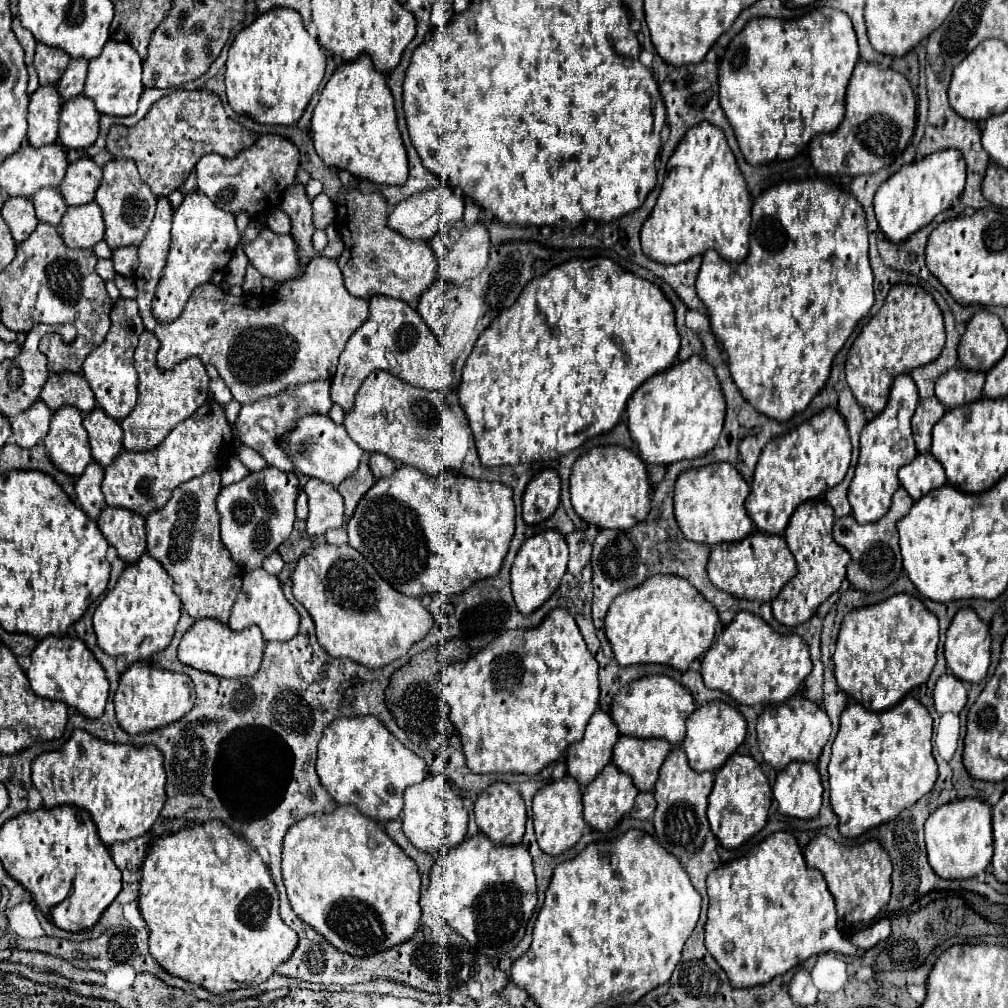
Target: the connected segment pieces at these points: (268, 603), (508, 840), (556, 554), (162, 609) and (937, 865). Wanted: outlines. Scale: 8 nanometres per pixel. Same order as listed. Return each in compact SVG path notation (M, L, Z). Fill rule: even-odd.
M256 568L256 570L244 574L242 588L238 592L234 606L232 606L230 622L228 622L228 626L232 630L242 630L244 626L250 626L250 624L256 624L262 630L262 636L266 640L278 640L278 642L284 642L284 640L290 640L292 636L296 636L298 624L300 624L298 612L284 598L280 580L274 574L264 572L262 568Z
M494 782L482 794L478 794L474 804L478 828L500 846L510 846L522 842L526 828L526 806L520 792L506 784Z
M556 530L540 532L520 546L512 566L512 592L514 602L522 614L534 612L552 596L552 592L560 586L560 578L566 572L566 564L568 564L568 544L564 536L558 534Z
M144 554L138 562L128 564L116 586L102 598L94 612L94 632L98 646L110 656L124 656L128 664L136 662L144 654L144 642L154 642L154 654L164 650L174 636L174 628L182 610L180 598L174 594L172 586L174 580L170 574L150 554Z
M962 798L936 808L926 820L926 852L932 870L940 878L974 878L992 860L990 806L976 798Z

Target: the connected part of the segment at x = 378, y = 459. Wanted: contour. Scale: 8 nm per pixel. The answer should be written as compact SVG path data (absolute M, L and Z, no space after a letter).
M370 454L370 460L368 460L368 464L370 464L370 470L372 470L372 474L376 476L376 478L384 478L384 476L392 476L392 472L396 470L396 464L388 458L388 456L384 456L384 454Z

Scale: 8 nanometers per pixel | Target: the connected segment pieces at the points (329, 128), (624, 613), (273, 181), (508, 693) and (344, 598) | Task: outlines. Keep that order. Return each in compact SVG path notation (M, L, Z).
M368 54L340 64L326 82L312 116L312 140L318 156L354 176L376 184L404 184L408 178L408 158L398 130L394 98L382 72L378 72Z
M656 574L616 596L606 614L606 636L620 666L652 662L684 672L692 660L706 654L714 642L716 624L718 612L714 604L704 600L688 580L672 574Z
M278 134L260 136L250 148L240 152L236 158L224 160L224 156L208 154L196 164L198 190L204 192L216 206L238 212L244 210L250 216L258 212L274 212L280 204L284 190L296 182L300 168L300 152L294 142Z
M554 608L544 620L542 624L538 624L536 628L530 630L506 630L500 636L496 636L486 648L482 648L478 654L474 654L472 658L468 658L466 662L456 662L450 664L438 678L438 688L440 688L440 696L448 702L448 706L452 708L450 720L454 724L454 728L460 734L462 746L464 746L464 754L466 754L466 764L472 772L476 774L488 774L488 772L524 772L524 774L536 774L540 772L546 764L558 760L564 750L568 748L568 744L580 740L580 736L584 734L584 728L590 720L590 716L598 710L598 664L596 658L588 652L584 638L580 636L580 630L574 622L574 618L564 610L564 608Z
M320 544L306 550L296 564L292 582L294 598L314 620L320 646L334 658L350 658L368 668L380 668L402 658L434 626L434 616L422 606L420 598L394 590L348 544Z

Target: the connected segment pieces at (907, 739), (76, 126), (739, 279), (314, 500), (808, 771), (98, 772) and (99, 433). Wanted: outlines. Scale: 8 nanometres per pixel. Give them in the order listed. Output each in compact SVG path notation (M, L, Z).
M906 696L894 708L882 710L878 714L864 710L862 704L852 702L844 708L840 716L840 730L832 744L832 756L828 764L830 774L830 802L838 816L838 830L846 838L860 836L868 828L896 818L904 808L912 806L918 798L928 794L938 778L938 768L932 756L932 716L926 706L914 696Z
M84 94L64 102L60 112L58 142L62 142L64 148L74 150L92 146L98 138L98 118L100 112L96 110L96 104Z
M818 178L816 180L780 182L778 186L768 188L760 198L754 200L754 206L752 206L750 252L748 252L746 260L728 262L724 258L720 258L714 250L708 250L702 256L702 266L700 266L700 272L698 272L698 278L696 278L696 290L698 290L698 296L708 310L712 332L724 344L724 350L728 354L728 366L730 366L732 380L740 388L742 396L746 396L746 400L758 412L764 412L768 418L774 418L774 420L780 420L780 422L788 420L796 412L802 412L810 404L810 400L818 394L818 390L824 386L824 382L830 374L830 366L832 366L834 356L844 346L844 342L852 334L858 320L862 320L874 304L872 270L870 270L870 262L868 262L868 230L866 230L866 214L864 214L862 204L848 190L842 190L840 186L836 186L828 180L818 180Z
M310 478L302 490L308 496L310 536L324 536L328 530L344 526L344 498L332 484Z
M790 762L772 786L778 810L792 818L810 820L822 806L822 780L812 762Z
M74 730L70 740L60 750L42 752L32 762L32 782L38 788L38 792L42 794L44 808L54 808L60 804L74 804L78 808L88 810L92 814L98 834L106 846L146 834L152 828L152 824L156 822L156 818L166 802L164 758L158 748L154 748L152 744L148 744L148 746L114 744L114 742L94 738L92 734L88 734L84 730Z
M96 406L84 416L84 428L90 438L92 458L100 466L108 466L122 452L122 428L120 422L100 412Z

